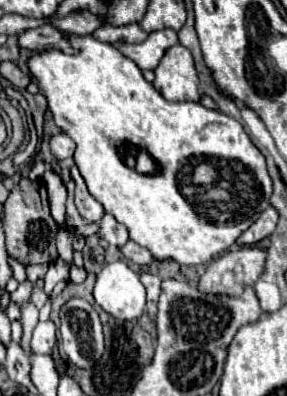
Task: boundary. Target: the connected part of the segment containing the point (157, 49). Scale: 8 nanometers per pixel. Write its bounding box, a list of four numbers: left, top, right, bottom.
[114,29,178,71]

